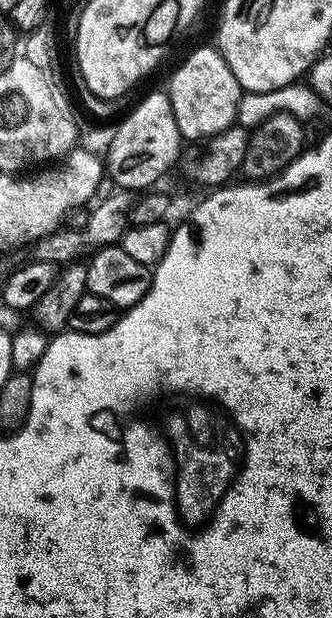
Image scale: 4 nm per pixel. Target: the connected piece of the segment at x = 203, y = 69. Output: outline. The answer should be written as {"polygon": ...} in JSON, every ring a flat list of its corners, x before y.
{"polygon":[[200,46,193,54,186,55,184,63,173,72,166,85,168,99,174,108,174,120,178,120,178,132,184,140,212,138,237,125,236,113,242,95,240,85,219,49,209,46]]}

